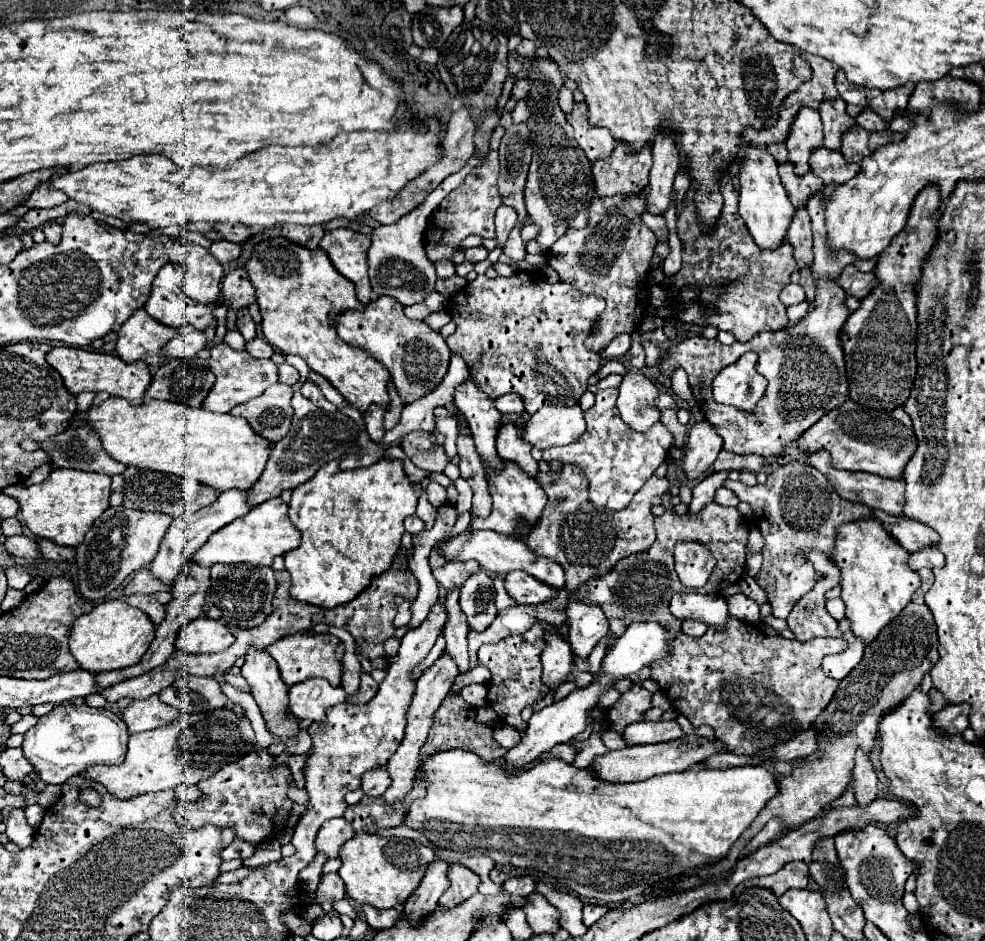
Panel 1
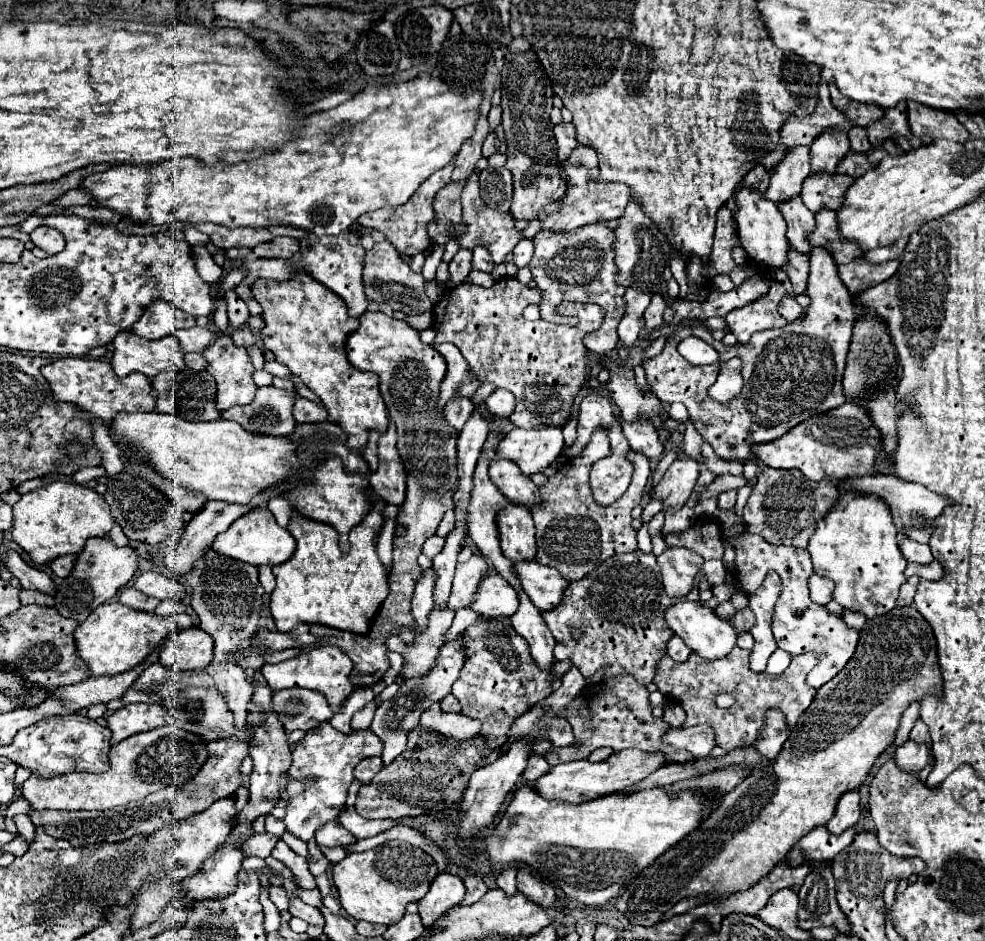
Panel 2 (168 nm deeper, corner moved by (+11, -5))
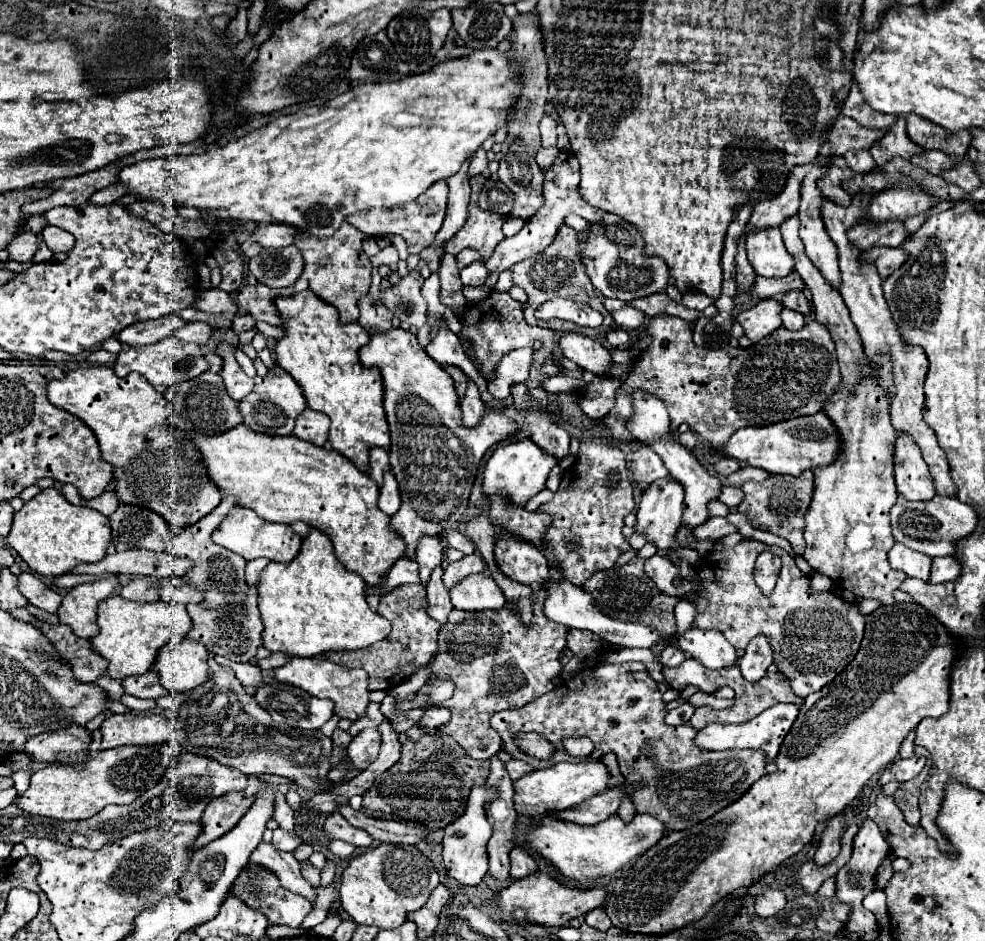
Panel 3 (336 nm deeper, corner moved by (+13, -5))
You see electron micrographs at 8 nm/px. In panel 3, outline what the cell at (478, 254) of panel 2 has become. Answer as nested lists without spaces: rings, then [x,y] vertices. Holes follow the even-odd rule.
[[[475,262],[475,264],[471,264],[471,266],[467,266],[467,268],[463,268],[461,270],[461,282],[463,282],[463,286],[483,286],[485,284],[485,280],[487,280],[487,276],[489,276],[489,272],[485,270],[485,264],[483,262]]]

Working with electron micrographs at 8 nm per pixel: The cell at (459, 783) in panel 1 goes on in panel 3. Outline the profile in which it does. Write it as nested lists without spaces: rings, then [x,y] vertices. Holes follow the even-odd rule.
[[[545,814],[541,824],[533,826],[533,832],[529,834],[529,844],[543,858],[551,860],[553,866],[565,878],[571,880],[571,884],[579,888],[589,888],[599,878],[617,872],[629,860],[645,854],[653,844],[661,840],[663,830],[665,826],[649,814],[635,814],[633,822],[629,824],[621,822],[621,818],[617,816],[611,816],[595,826],[579,826],[573,822],[561,822],[557,818],[551,818],[551,814]]]

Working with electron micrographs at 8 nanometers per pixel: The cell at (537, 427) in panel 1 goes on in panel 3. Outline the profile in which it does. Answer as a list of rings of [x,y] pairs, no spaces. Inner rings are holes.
[[[521,440],[521,442],[511,442],[507,446],[499,446],[485,466],[483,496],[487,500],[491,500],[493,496],[501,496],[503,500],[515,506],[525,506],[527,500],[531,500],[535,494],[539,494],[545,488],[547,476],[555,464],[557,460],[545,456],[545,452],[541,452],[541,448],[537,448],[537,444],[531,440]]]

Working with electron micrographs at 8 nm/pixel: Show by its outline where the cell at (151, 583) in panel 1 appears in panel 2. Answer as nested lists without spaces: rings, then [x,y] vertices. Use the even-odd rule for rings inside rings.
[[[143,572],[141,576],[135,578],[133,588],[141,590],[147,596],[165,600],[165,598],[183,598],[185,596],[185,588],[179,580],[169,578],[165,574],[159,572]]]

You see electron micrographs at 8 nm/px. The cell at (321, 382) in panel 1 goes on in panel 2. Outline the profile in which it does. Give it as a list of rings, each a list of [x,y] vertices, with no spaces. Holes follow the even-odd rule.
[[[265,362],[265,370],[271,372],[273,376],[279,376],[279,378],[285,378],[285,380],[289,380],[293,376],[291,370],[287,370],[287,366],[283,366],[279,362]]]

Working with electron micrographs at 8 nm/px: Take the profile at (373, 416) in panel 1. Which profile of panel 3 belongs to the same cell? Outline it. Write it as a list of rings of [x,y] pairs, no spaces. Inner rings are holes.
[[[373,448],[371,450],[371,472],[369,476],[381,486],[383,484],[383,474],[389,472],[391,466],[389,466],[389,454],[381,448]]]

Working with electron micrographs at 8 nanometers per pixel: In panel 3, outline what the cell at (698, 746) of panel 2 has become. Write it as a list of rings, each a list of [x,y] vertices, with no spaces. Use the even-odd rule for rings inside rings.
[[[777,704],[771,706],[769,710],[765,710],[761,716],[755,716],[749,722],[743,724],[735,724],[735,726],[721,726],[721,724],[709,724],[703,730],[697,732],[695,736],[695,744],[703,750],[727,750],[727,748],[761,748],[767,752],[767,760],[773,762],[779,754],[781,742],[785,738],[785,734],[789,732],[791,724],[795,722],[795,716],[799,712],[799,706],[793,704]]]

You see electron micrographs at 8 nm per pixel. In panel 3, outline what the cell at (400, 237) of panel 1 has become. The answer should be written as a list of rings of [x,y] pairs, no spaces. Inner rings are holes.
[[[411,270],[397,286],[383,292],[383,302],[405,324],[421,328],[427,322],[427,304],[421,296],[423,276]]]

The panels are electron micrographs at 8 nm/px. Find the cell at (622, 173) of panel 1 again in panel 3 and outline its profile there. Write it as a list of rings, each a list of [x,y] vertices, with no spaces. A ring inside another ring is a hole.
[[[561,152],[555,162],[551,164],[549,170],[545,170],[545,184],[543,184],[543,198],[545,198],[545,204],[527,220],[527,224],[521,228],[519,234],[511,236],[511,238],[505,238],[497,250],[493,252],[493,256],[485,262],[485,268],[489,272],[503,272],[507,268],[511,268],[513,264],[521,262],[521,260],[527,260],[539,252],[543,252],[549,242],[553,242],[559,226],[563,224],[563,218],[567,214],[577,214],[581,218],[585,218],[587,222],[601,222],[603,218],[603,210],[597,210],[593,206],[589,206],[581,194],[579,194],[579,162],[575,156],[571,156],[569,152]]]

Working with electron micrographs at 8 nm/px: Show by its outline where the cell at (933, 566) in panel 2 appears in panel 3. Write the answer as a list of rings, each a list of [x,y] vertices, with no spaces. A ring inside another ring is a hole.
[[[955,556],[933,558],[933,568],[931,568],[931,582],[933,584],[955,580],[959,574],[961,574],[961,564]]]

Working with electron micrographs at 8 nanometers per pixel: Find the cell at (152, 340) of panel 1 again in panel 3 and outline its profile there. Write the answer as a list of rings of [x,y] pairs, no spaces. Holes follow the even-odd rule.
[[[169,336],[169,338],[163,338],[161,342],[149,344],[149,346],[125,346],[119,352],[119,358],[117,358],[113,370],[121,378],[127,376],[129,372],[139,372],[155,388],[157,386],[165,386],[165,388],[161,388],[161,392],[163,392],[163,390],[167,390],[167,386],[177,386],[177,384],[181,384],[185,380],[193,380],[199,374],[207,372],[209,370],[209,362],[205,360],[205,354],[203,354],[201,346],[185,344],[177,336]]]

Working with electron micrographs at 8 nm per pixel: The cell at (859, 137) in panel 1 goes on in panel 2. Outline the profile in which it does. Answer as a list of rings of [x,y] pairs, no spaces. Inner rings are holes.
[[[875,148],[867,154],[859,154],[859,152],[849,152],[839,164],[837,164],[837,172],[839,174],[849,174],[853,178],[857,178],[859,174],[865,174],[865,170],[871,170],[879,164],[879,160],[885,156],[883,148]]]

